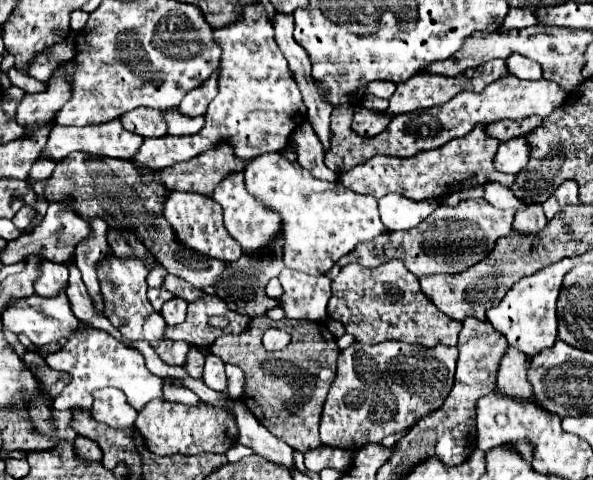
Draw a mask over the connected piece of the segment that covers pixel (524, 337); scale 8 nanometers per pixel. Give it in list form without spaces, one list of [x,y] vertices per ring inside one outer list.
[[[563,259],[561,263],[551,265],[551,269],[541,269],[539,273],[531,277],[523,277],[519,285],[509,289],[509,293],[503,297],[503,301],[497,307],[491,307],[487,311],[487,319],[499,333],[507,337],[509,345],[515,345],[519,351],[527,353],[529,357],[535,357],[539,351],[553,347],[557,341],[557,315],[555,315],[555,303],[561,289],[561,281],[565,273],[573,267],[577,259]]]

